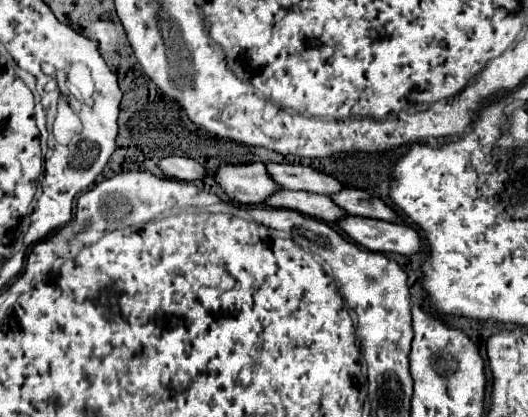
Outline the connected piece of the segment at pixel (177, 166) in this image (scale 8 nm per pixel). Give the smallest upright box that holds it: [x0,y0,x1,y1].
[157,155,205,181]

